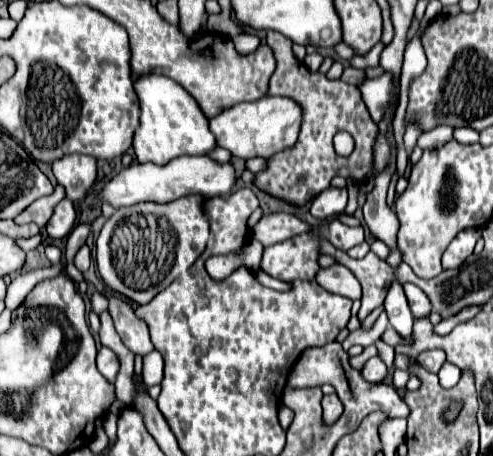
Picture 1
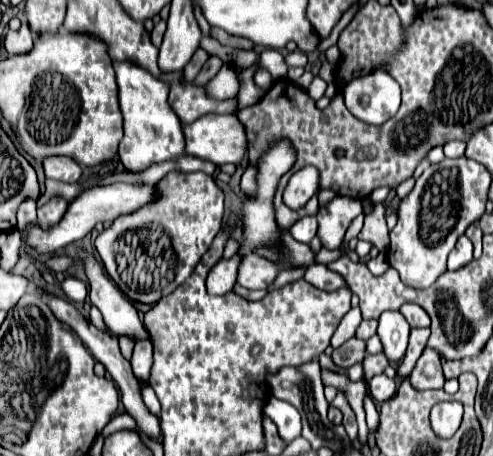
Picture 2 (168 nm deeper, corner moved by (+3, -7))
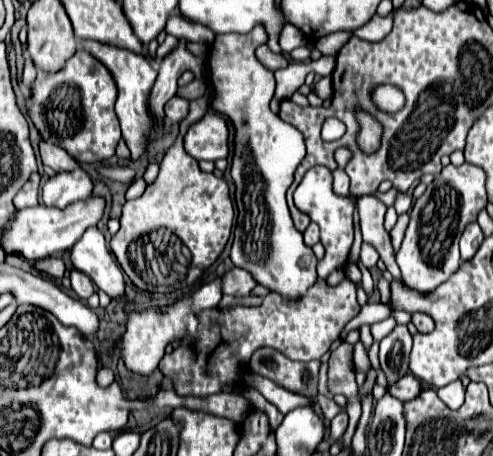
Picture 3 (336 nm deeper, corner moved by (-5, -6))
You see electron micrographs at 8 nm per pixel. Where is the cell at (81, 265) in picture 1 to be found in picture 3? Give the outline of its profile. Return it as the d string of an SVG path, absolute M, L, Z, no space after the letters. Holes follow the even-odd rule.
M50 256L50 258L36 260L36 262L34 262L34 268L36 268L38 272L44 272L44 274L52 276L52 278L62 278L62 276L64 276L64 262L62 262L62 258Z

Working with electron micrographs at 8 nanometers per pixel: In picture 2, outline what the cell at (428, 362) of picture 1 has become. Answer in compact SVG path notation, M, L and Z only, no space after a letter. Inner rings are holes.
M426 347L422 351L414 371L410 373L410 381L416 389L442 389L446 379L442 373L440 355L432 347Z

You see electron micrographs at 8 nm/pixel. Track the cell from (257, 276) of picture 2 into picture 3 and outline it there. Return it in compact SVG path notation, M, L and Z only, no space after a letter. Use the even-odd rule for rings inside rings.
M232 268L222 276L222 294L248 296L254 286L256 282L252 282L252 278L248 278L248 272L240 268Z

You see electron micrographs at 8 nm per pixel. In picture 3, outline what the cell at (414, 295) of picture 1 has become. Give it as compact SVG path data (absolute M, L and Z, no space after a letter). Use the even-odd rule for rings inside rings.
M416 312L412 314L412 324L418 328L418 332L422 334L428 334L434 330L434 320L428 316L428 314L422 314L422 312Z

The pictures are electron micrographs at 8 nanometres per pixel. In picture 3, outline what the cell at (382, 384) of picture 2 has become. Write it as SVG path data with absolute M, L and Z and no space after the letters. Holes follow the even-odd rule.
M406 374L400 382L396 382L396 386L392 386L392 394L396 394L396 398L408 402L408 400L414 400L420 396L420 392L424 390L424 386L420 384L420 380L412 374Z

